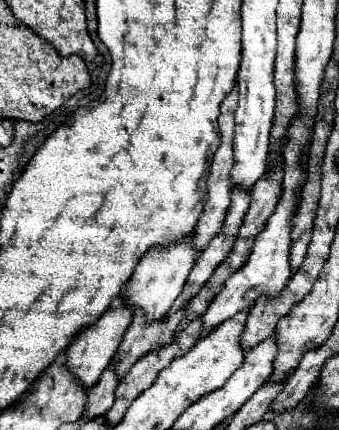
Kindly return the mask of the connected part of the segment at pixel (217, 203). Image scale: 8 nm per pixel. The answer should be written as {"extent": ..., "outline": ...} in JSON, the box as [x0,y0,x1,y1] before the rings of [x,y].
{"extent":[193,87,237,251],"outline":[[[237,87],[227,95],[227,99],[221,103],[221,115],[219,115],[219,133],[221,133],[221,147],[217,149],[213,161],[211,161],[211,169],[209,169],[209,179],[207,179],[207,201],[203,207],[203,213],[199,217],[199,223],[195,227],[193,233],[193,247],[195,251],[203,251],[209,241],[219,233],[219,229],[223,227],[223,219],[227,213],[227,207],[231,203],[231,183],[229,183],[229,169],[233,167],[233,129],[235,129],[235,115],[237,109]]]}

